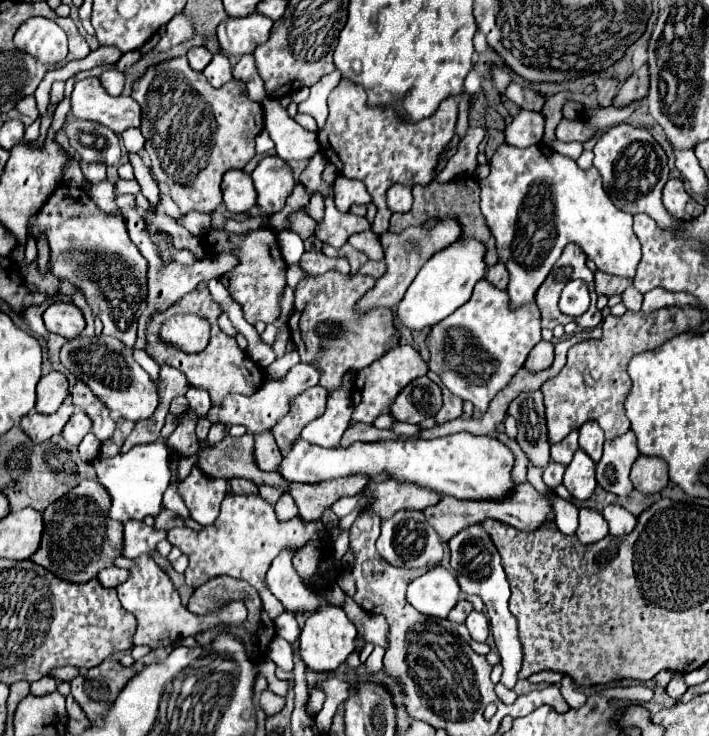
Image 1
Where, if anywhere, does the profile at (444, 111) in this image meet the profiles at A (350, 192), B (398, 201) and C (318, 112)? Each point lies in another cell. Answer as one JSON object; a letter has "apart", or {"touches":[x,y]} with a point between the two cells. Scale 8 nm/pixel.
{"A":{"touches":[360,181]},"B":{"touches":[391,187]},"C":{"touches":[327,104]}}

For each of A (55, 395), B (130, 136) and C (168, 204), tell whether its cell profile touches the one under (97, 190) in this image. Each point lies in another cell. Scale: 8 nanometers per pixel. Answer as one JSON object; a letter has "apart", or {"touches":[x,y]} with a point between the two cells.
{"A":"apart","B":"apart","C":"apart"}

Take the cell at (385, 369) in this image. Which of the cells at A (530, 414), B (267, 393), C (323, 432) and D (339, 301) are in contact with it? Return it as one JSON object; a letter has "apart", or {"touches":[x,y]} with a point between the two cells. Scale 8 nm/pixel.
{"A":"apart","B":"apart","C":{"touches":[351,397]},"D":{"touches":[378,358]}}

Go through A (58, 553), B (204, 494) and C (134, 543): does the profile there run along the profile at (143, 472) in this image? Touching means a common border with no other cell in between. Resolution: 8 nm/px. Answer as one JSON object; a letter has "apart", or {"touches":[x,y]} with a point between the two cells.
{"A":{"touches":[109,502]},"B":{"touches":[170,468]},"C":{"touches":[133,520]}}

